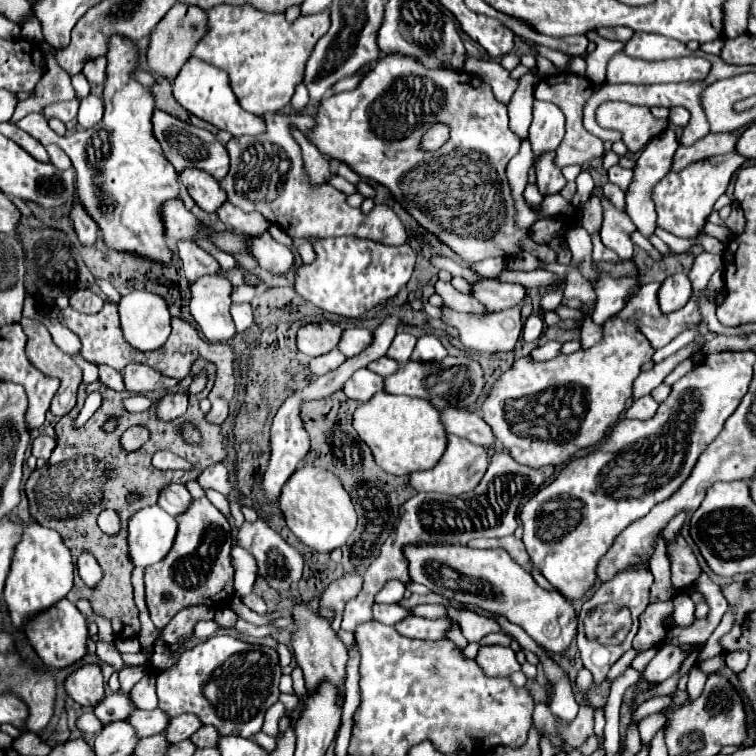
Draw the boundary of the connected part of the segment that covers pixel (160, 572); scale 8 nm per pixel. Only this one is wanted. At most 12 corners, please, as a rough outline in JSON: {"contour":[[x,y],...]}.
{"contour":[[203,496],[175,520],[173,548],[145,568],[157,628],[233,594],[233,536]]}

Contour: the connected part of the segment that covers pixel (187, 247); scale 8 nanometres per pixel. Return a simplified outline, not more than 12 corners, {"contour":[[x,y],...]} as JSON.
{"contour":[[191,240],[177,242],[191,284],[217,274],[219,262]]}

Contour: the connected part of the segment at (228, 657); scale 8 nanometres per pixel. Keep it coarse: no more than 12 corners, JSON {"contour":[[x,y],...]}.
{"contour":[[229,634],[157,674],[159,710],[249,738],[279,700],[275,648]]}

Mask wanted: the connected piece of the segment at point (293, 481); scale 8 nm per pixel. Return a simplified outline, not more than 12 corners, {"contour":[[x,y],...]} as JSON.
{"contour":[[297,468],[279,496],[289,530],[331,552],[357,526],[325,468]]}

